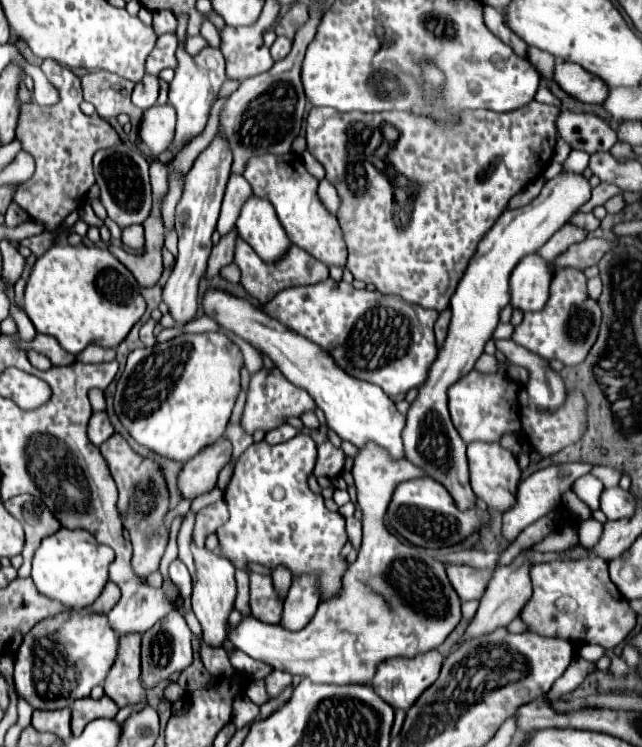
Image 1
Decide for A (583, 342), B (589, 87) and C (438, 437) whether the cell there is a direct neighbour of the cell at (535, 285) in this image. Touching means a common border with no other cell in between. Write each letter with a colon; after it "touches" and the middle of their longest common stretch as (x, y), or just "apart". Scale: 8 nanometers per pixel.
A: touches (547, 298)
B: apart
C: touches (511, 272)

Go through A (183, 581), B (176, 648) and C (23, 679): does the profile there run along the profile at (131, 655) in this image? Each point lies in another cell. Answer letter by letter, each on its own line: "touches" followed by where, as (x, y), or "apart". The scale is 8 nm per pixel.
A: apart
B: touches (140, 665)
C: touches (113, 662)

